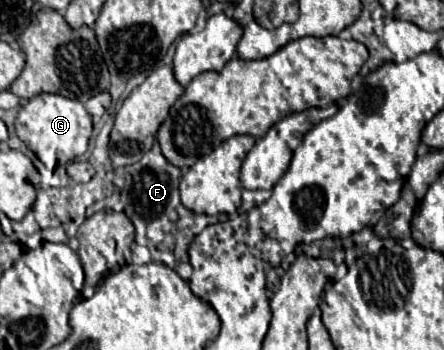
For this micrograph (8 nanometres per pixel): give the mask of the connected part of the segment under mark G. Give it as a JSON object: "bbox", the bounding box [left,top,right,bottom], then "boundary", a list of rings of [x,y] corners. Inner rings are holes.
{"bbox":[16,93,92,171],"boundary":[[[42,93],[30,99],[28,105],[18,111],[16,135],[26,143],[30,151],[36,153],[36,157],[46,165],[46,169],[54,171],[58,165],[66,165],[86,153],[92,135],[92,117],[80,101],[72,101],[62,95]]]}

